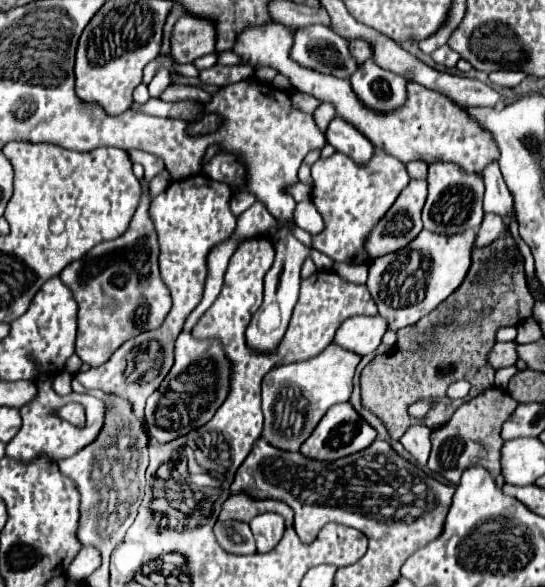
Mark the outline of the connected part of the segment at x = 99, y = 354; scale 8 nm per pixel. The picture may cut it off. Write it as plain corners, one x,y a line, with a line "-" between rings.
143,180
141,184
143,196
127,232
115,240
97,244
83,258
65,266
59,274
61,282
73,292
73,298
79,306
79,332
75,342
75,354
65,364
66,371
71,374
77,372
83,362
87,362
89,366
99,366
107,362
109,356
125,340
145,330
159,328
171,308
171,296
167,286
161,282
157,266
159,246
155,228
147,214
147,184

